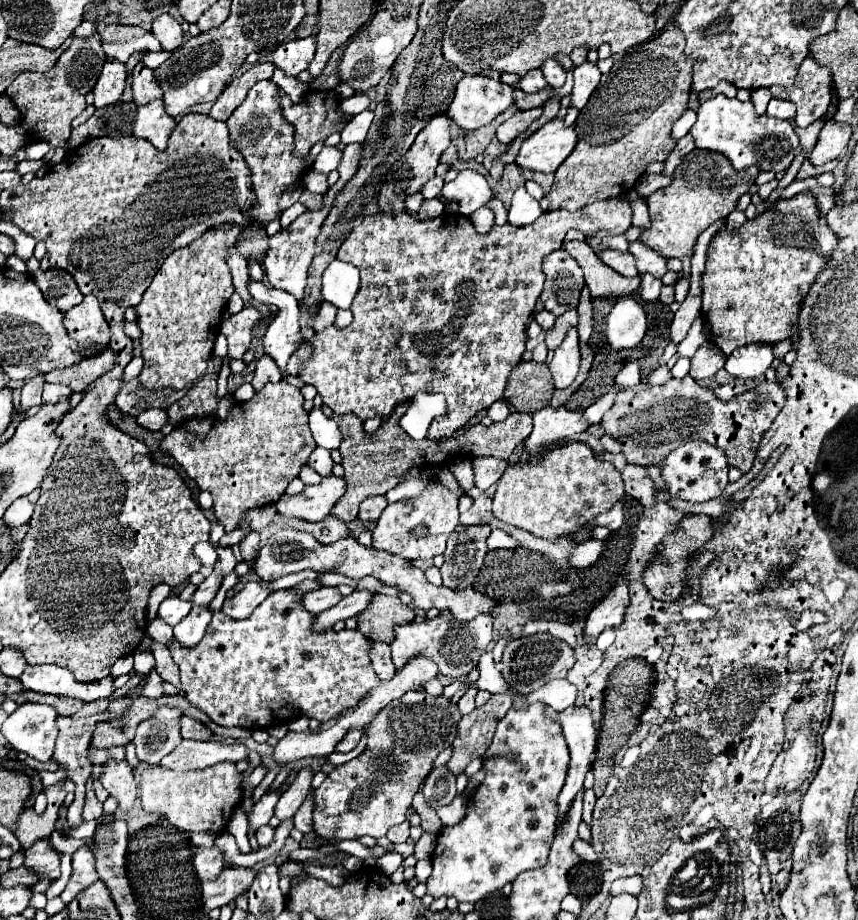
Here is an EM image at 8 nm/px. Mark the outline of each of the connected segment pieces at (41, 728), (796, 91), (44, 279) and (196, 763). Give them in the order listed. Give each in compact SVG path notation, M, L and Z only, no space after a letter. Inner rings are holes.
M24 703L4 721L2 735L14 749L38 761L48 761L58 737L56 717L58 713L50 705Z
M806 57L800 65L794 85L790 87L770 87L774 99L786 99L796 103L794 123L798 127L808 127L812 121L820 119L830 105L832 75L826 67L818 65L814 59Z
M38 269L32 277L34 277L34 283L38 285L38 289L44 293L44 299L50 305L56 305L56 309L60 309L60 311L68 311L84 299L84 295L78 291L72 275L66 271Z
M184 739L170 755L166 755L160 765L168 769L188 771L188 769L204 769L222 761L238 763L248 757L248 747L242 743L224 745L218 741L188 741Z

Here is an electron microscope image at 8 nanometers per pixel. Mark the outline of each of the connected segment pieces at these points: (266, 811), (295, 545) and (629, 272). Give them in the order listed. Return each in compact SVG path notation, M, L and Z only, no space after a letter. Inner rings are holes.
M270 791L252 807L252 811L248 813L248 831L250 833L256 833L262 825L268 825L268 821L274 815L276 801L278 801L278 793Z
M282 529L276 531L266 545L260 549L256 565L254 565L254 573L262 579L262 581L272 581L278 577L284 577L288 573L298 573L304 569L312 569L312 571L330 571L330 573L342 573L350 579L362 579L366 575L376 577L378 581L382 581L384 585L396 587L402 593L410 593L414 597L412 605L420 611L428 611L432 607L436 609L450 609L454 613L454 617L460 623L470 621L472 617L476 617L478 613L488 613L494 609L494 601L488 599L486 595L470 589L462 589L462 591L454 591L448 587L434 587L426 577L422 569L412 567L406 559L400 559L396 555L390 555L386 551L376 551L370 547L360 545L354 537L346 537L340 539L336 543L324 545L324 543L308 543L302 547L302 541L316 541L312 535L308 533L300 533L296 529Z
M608 249L608 251L602 251L602 253L600 253L600 259L602 259L608 267L612 267L616 273L620 273L620 275L624 275L624 277L634 277L634 275L638 275L638 273L636 273L634 257L632 257L630 253L622 253L622 251L612 251L612 249Z

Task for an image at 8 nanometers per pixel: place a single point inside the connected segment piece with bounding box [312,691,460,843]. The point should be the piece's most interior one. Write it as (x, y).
(366, 796)

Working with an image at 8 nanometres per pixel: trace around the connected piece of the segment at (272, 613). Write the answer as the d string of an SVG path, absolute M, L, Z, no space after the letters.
M284 589L274 591L260 603L248 619L236 621L228 615L214 613L202 641L192 649L178 647L176 641L168 645L172 659L180 667L182 691L190 705L202 709L214 723L222 727L246 727L262 729L276 721L288 721L296 711L304 711L308 717L318 721L334 719L348 707L356 707L364 693L380 683L378 675L372 669L368 649L368 639L358 631L342 629L340 633L328 629L324 633L312 631L310 623L314 615L304 611L300 605L302 593Z

